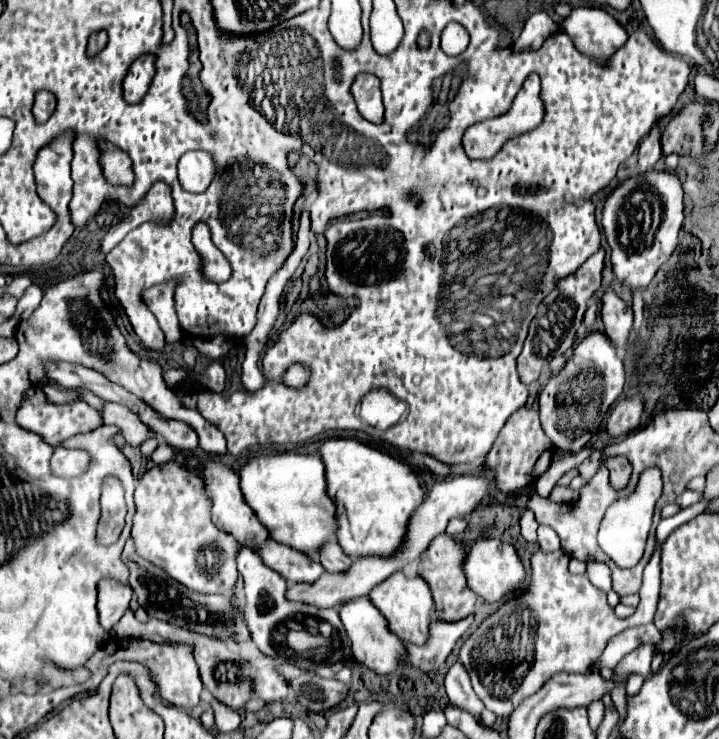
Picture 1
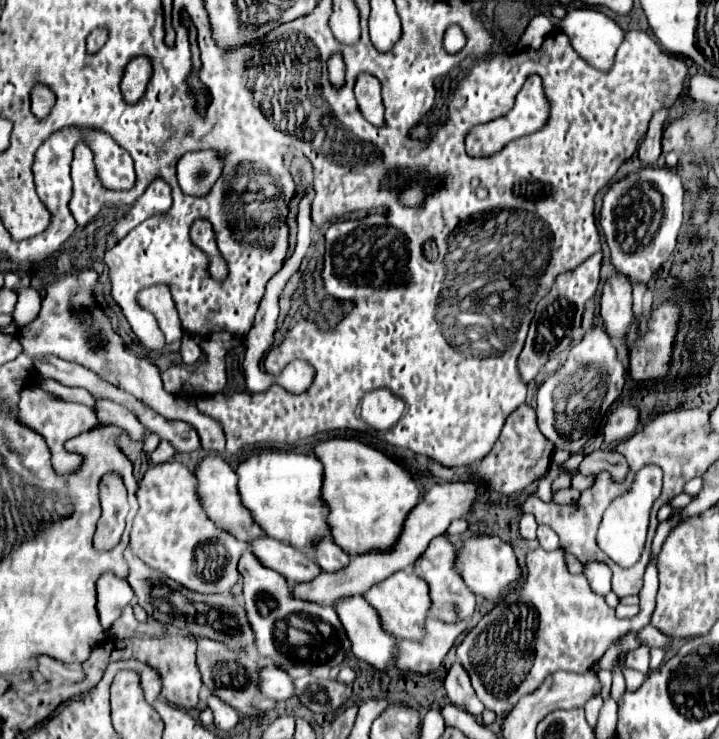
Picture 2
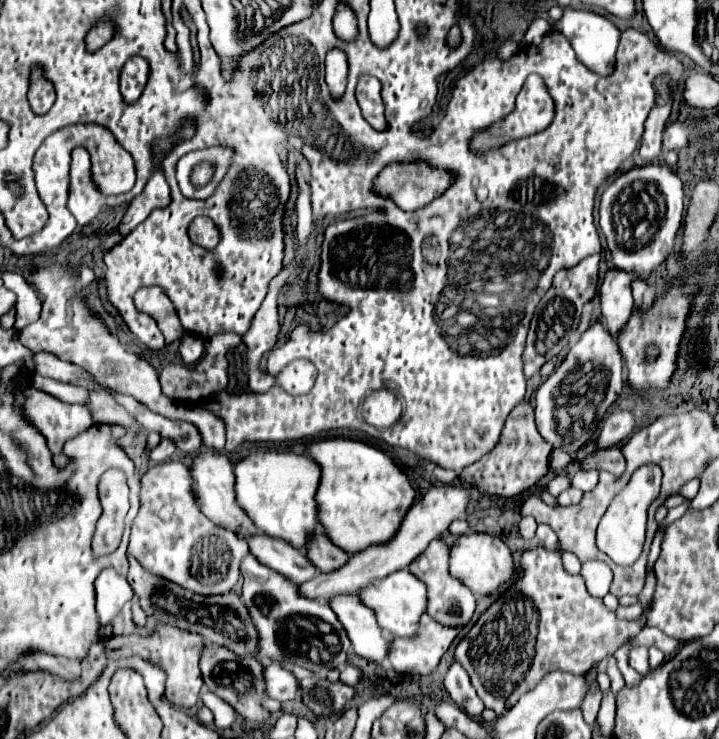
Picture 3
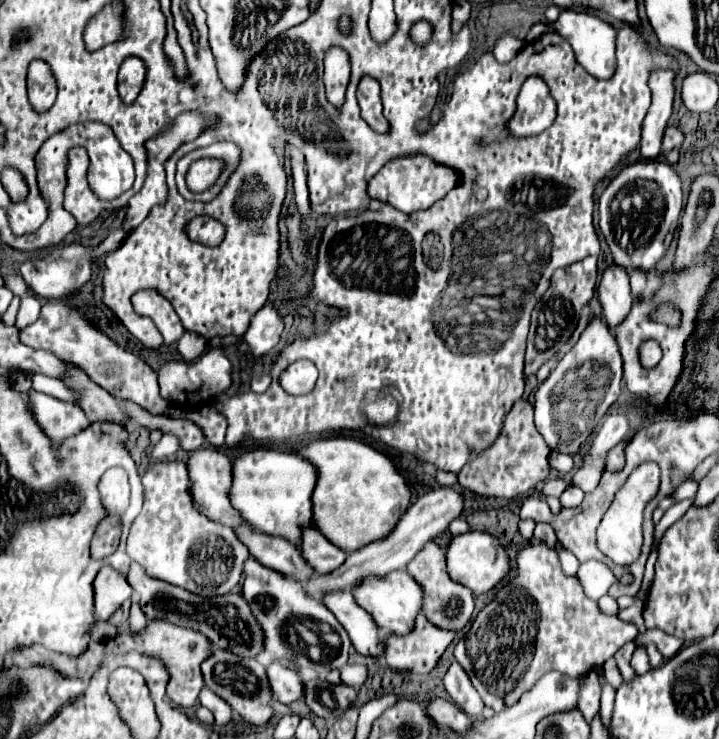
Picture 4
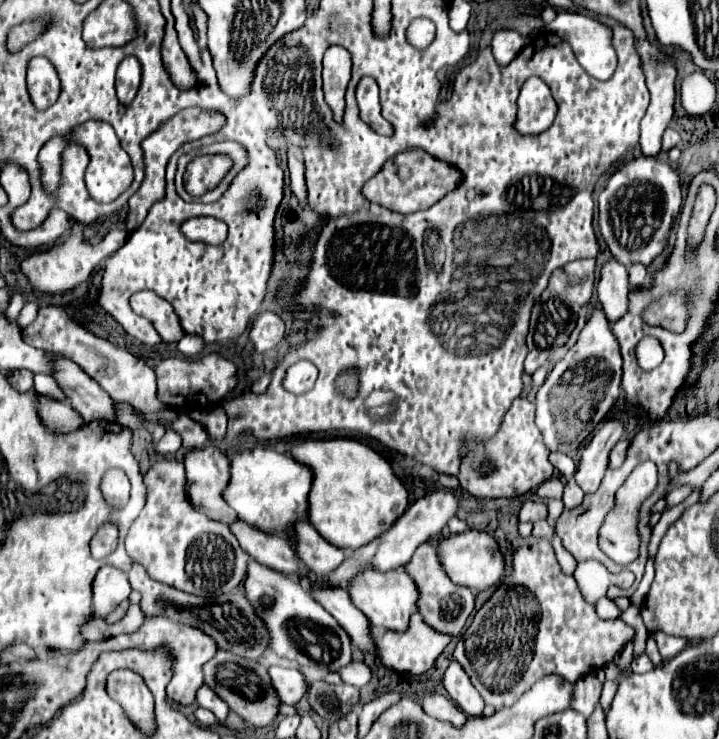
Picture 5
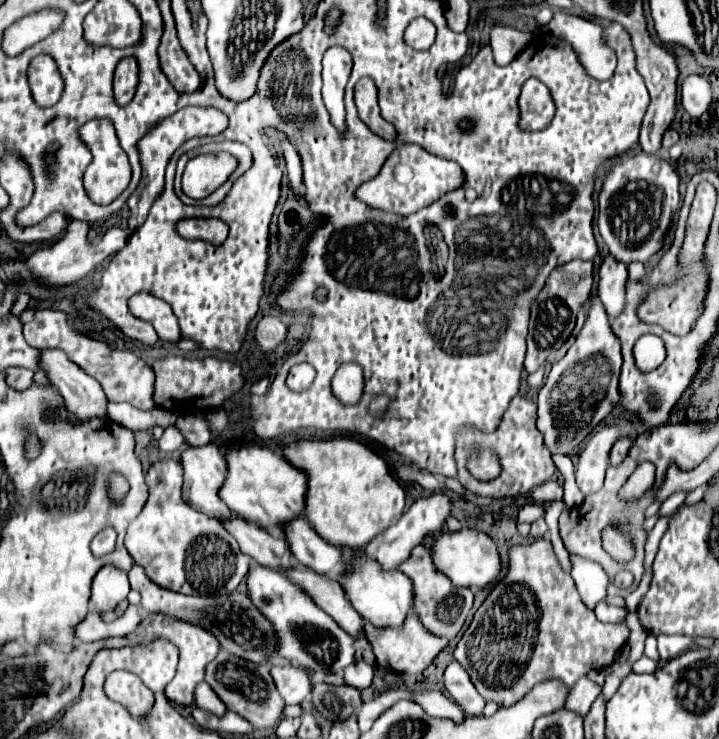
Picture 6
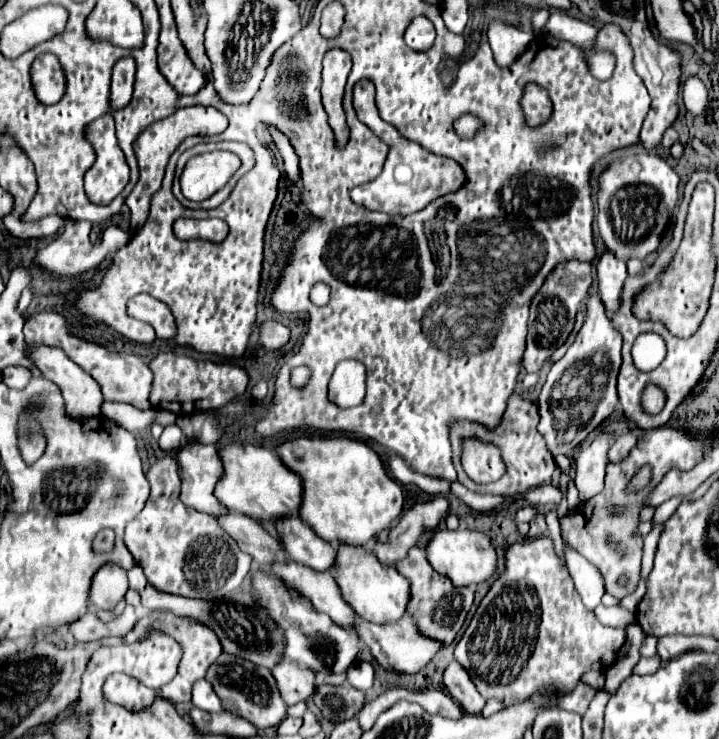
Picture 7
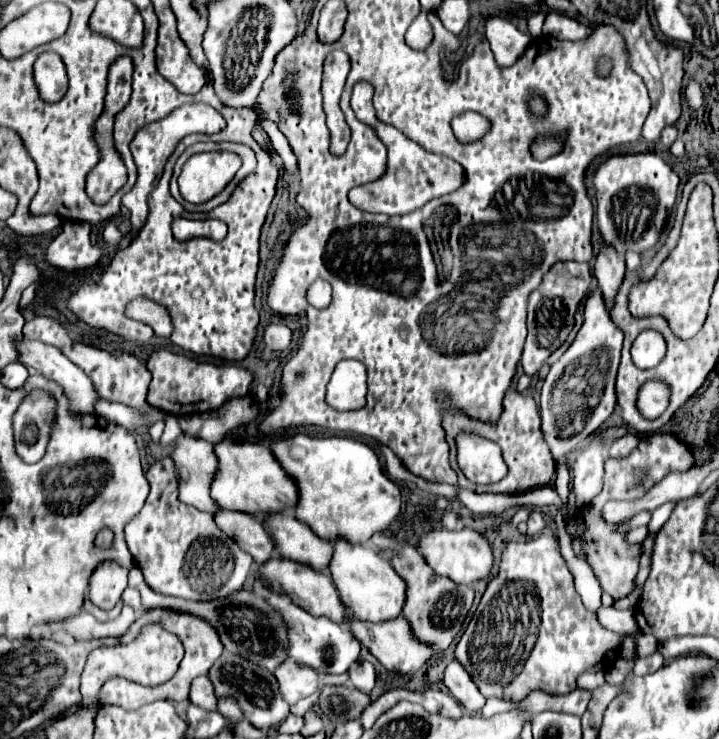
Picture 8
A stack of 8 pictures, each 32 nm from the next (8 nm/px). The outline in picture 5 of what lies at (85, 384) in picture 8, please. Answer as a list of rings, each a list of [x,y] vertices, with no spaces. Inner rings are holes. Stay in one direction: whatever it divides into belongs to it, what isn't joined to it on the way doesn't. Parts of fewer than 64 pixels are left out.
[[[64,356],[56,358],[56,374],[54,378],[62,386],[68,396],[68,402],[74,410],[78,410],[86,422],[92,420],[116,420],[116,402],[100,388],[96,380],[92,380],[78,364],[72,364]]]

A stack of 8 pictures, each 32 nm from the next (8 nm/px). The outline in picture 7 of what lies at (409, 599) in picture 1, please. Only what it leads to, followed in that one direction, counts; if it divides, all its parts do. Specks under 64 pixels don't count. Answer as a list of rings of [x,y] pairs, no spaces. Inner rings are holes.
[[[340,544],[334,578],[344,594],[344,600],[354,608],[354,612],[362,620],[368,620],[374,624],[392,624],[406,614],[410,582],[396,568],[388,568],[380,564],[380,560],[372,556],[368,546],[354,548],[348,544]]]

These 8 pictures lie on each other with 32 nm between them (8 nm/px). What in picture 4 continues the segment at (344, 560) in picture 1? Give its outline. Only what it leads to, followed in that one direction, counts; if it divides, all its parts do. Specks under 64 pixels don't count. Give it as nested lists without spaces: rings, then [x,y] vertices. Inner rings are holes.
[[[304,528],[304,540],[302,540],[302,556],[306,562],[316,568],[316,574],[332,572],[346,560],[346,552],[342,548],[336,548],[320,530],[316,528]]]

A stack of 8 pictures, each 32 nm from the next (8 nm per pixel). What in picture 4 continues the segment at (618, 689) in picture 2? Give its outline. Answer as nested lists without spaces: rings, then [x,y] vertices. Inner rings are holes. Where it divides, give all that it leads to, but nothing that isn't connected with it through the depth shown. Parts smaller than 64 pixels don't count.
[[[612,657],[604,664],[604,675],[607,681],[617,690],[623,683],[623,677],[617,667],[615,659]]]

